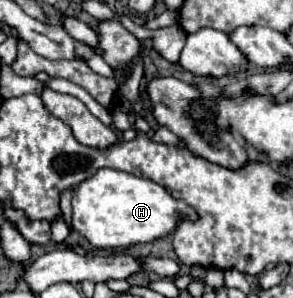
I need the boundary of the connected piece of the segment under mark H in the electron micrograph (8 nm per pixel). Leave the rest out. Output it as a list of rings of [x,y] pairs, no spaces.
[[[100,168],[94,176],[82,180],[74,188],[74,196],[72,196],[72,228],[78,234],[86,236],[86,240],[94,248],[104,248],[104,250],[108,250],[108,248],[128,248],[128,246],[138,244],[138,242],[152,242],[156,238],[162,238],[176,228],[176,216],[178,214],[186,214],[190,218],[196,218],[192,208],[188,208],[180,200],[174,200],[156,182],[120,172],[120,170],[114,170],[114,168]]]

